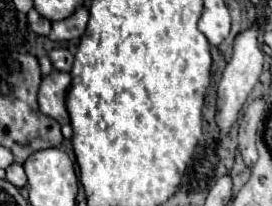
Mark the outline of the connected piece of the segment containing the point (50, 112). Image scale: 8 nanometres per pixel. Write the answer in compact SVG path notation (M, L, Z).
M52 70L46 78L42 78L40 92L38 92L40 112L44 112L46 116L52 116L60 124L70 122L66 104L64 104L64 96L66 96L66 88L70 86L70 80L72 80L70 74Z

